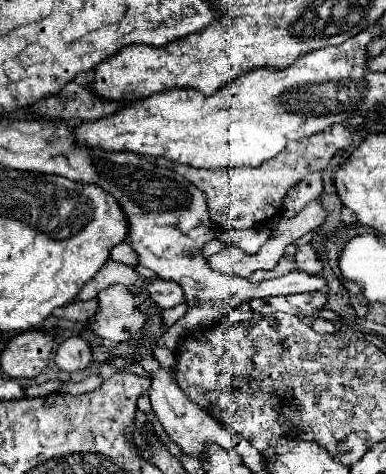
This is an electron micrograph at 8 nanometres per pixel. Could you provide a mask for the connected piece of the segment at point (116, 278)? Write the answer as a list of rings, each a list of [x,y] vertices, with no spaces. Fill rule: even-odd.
[[[109,260],[95,276],[93,280],[89,280],[81,292],[77,294],[79,300],[91,300],[97,296],[99,290],[111,286],[111,284],[125,284],[125,286],[133,286],[141,276],[137,274],[135,266],[129,264],[121,264],[121,262],[113,262]]]

